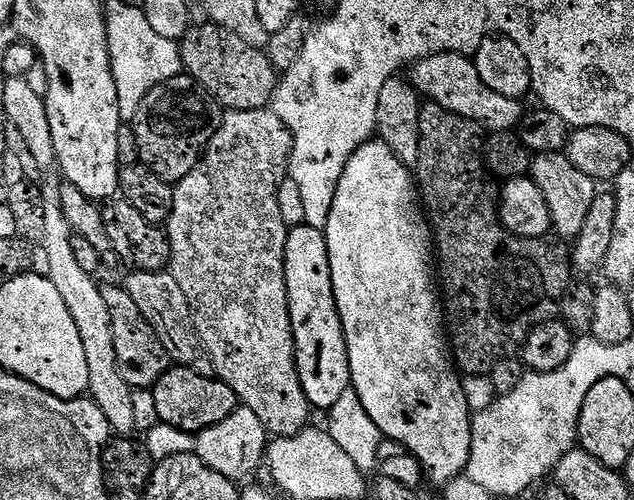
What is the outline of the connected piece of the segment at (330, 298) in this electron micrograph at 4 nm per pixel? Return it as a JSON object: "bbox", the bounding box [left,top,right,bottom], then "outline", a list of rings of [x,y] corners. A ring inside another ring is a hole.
{"bbox":[285,223,351,411],"outline":[[[299,223],[288,232],[285,247],[285,279],[291,326],[295,335],[295,362],[301,385],[309,403],[316,409],[330,411],[351,384],[347,340],[335,302],[327,235],[315,225]]]}

